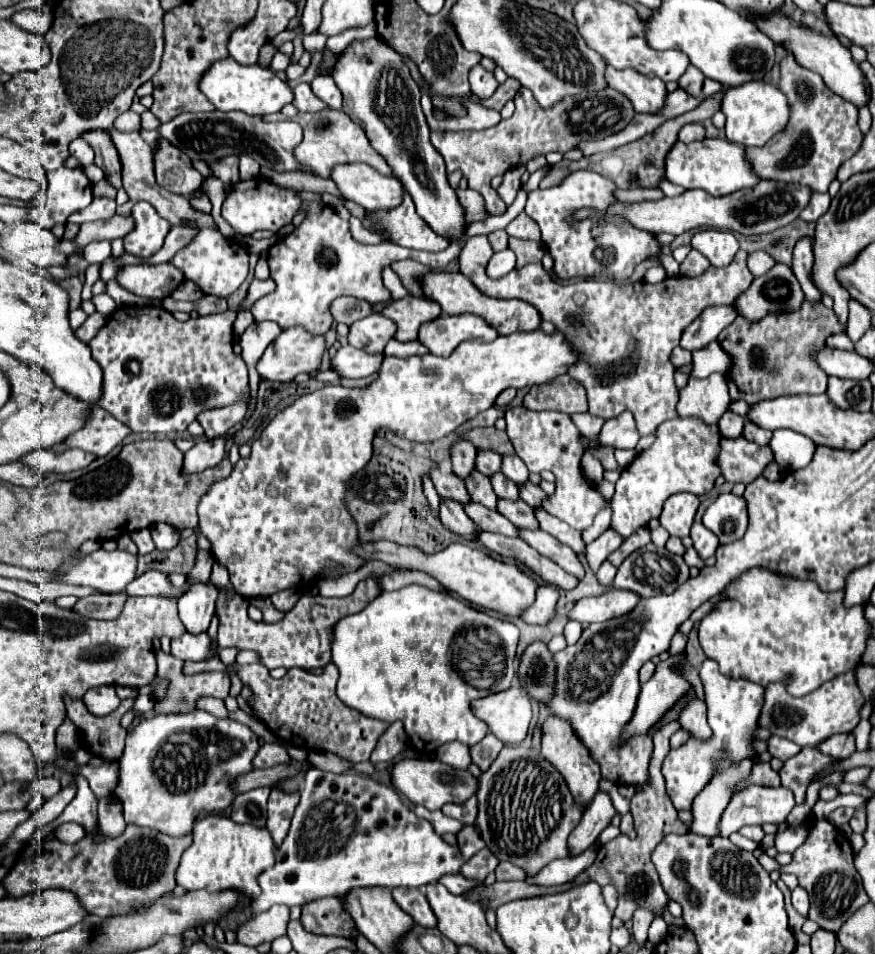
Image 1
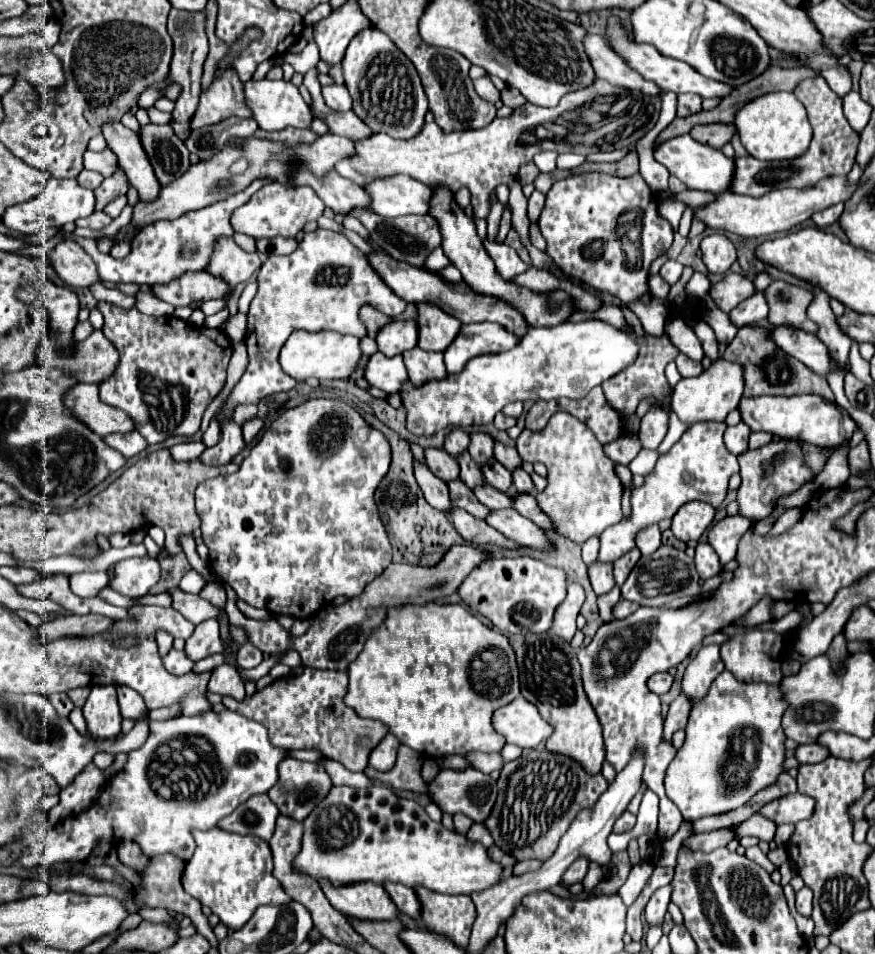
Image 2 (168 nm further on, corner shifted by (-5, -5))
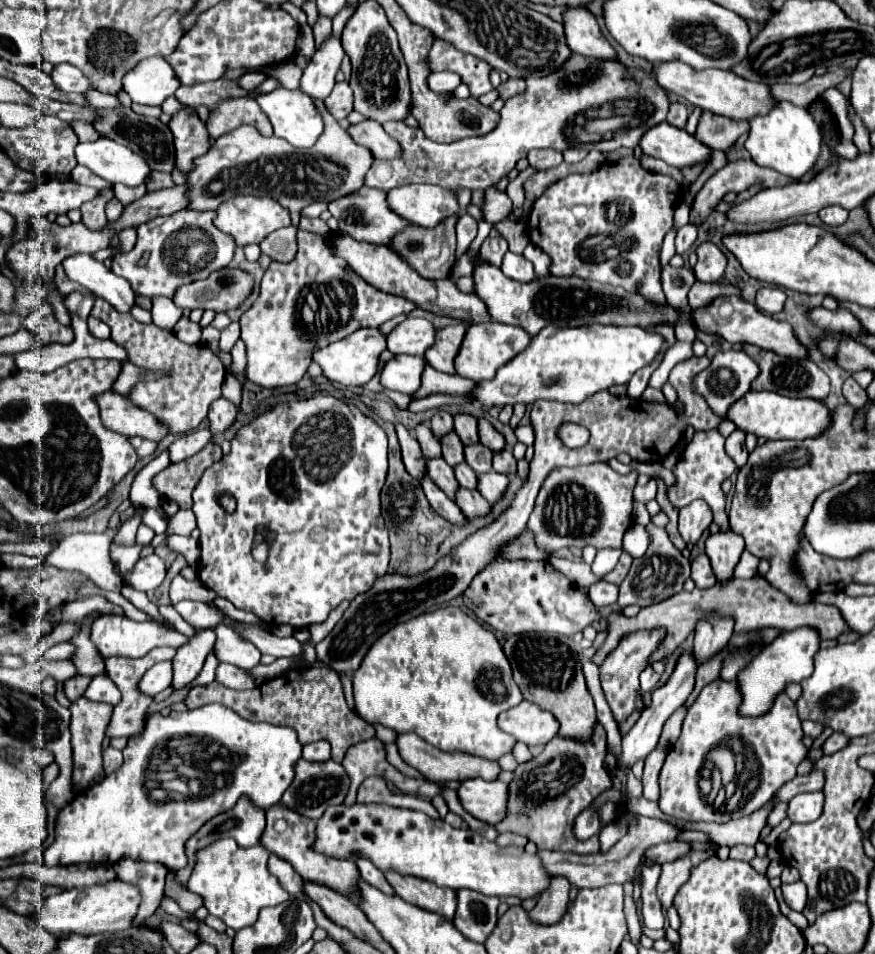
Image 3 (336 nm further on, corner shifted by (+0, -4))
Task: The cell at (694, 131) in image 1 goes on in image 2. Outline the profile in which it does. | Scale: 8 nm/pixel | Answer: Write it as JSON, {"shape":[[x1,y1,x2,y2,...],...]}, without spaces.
{"shape":[[703,124,703,126,693,126,691,136,701,144,723,148,727,142,731,142,735,132,737,128,733,124]]}

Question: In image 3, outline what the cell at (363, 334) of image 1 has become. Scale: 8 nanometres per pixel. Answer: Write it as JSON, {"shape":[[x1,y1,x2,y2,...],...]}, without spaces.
{"shape":[[408,317,386,335,388,351,394,355,424,355,424,351,434,343,434,331,436,329,430,321]]}

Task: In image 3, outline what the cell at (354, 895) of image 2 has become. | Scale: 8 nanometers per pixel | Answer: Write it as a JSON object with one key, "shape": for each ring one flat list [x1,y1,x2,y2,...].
{"shape":[[276,803,274,807,270,807,266,811,266,829,262,833,260,843,276,853,278,857,286,859,292,863,292,867,302,875,302,879,312,879,312,883,320,883,326,887,332,887,332,891,340,891,340,895,348,897,350,901,356,901,360,897,360,889,358,889,358,867,354,861,342,861,342,859,332,859,320,853,314,853,310,849,312,839,314,839,314,827,316,823,296,811,288,811,288,807,282,807,280,803]]}

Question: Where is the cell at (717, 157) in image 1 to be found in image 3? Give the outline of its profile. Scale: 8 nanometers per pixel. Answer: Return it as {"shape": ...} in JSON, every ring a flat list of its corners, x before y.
{"shape":[[660,123,644,133,640,141,642,153,662,159,676,169,688,169,694,165,708,163,712,149,700,143,686,129,672,127,670,123]]}

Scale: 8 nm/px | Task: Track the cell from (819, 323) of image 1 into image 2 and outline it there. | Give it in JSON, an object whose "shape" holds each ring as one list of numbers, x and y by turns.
{"shape":[[743,326,733,342,725,350,725,360,739,360,745,364,745,394,743,396,795,396,795,394,819,394,827,400,835,400,827,380,813,370,805,368,799,360,785,356,767,336,767,328]]}

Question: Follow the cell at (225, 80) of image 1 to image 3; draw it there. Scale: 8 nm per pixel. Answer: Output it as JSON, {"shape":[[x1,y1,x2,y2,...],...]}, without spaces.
{"shape":[[278,87,270,93,260,93,256,97,256,103,264,111,264,115,270,119,274,135,286,139,294,147,312,147,312,143,316,143,316,139,322,135,322,129,324,129,322,117,312,105,312,101,308,99,308,95,304,95,300,89]]}

